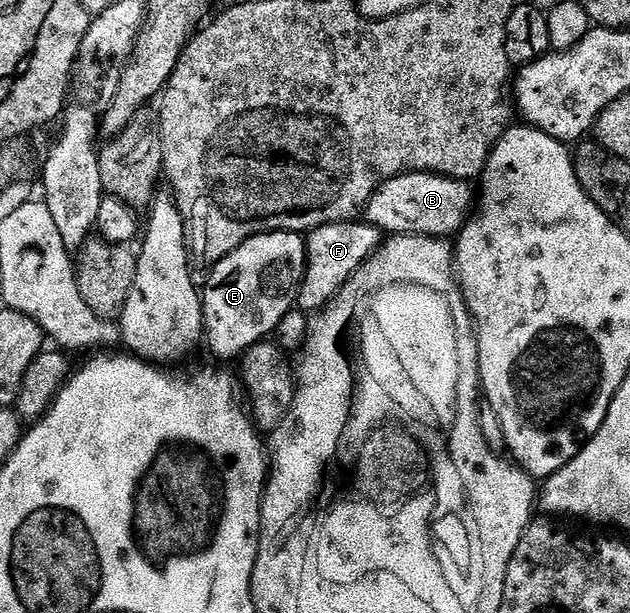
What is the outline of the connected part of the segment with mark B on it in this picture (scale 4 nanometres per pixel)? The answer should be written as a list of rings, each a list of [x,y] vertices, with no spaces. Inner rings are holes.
[[[404,172],[379,184],[364,209],[365,223],[382,234],[450,238],[466,227],[476,204],[476,192],[465,180],[452,180],[435,172]]]

